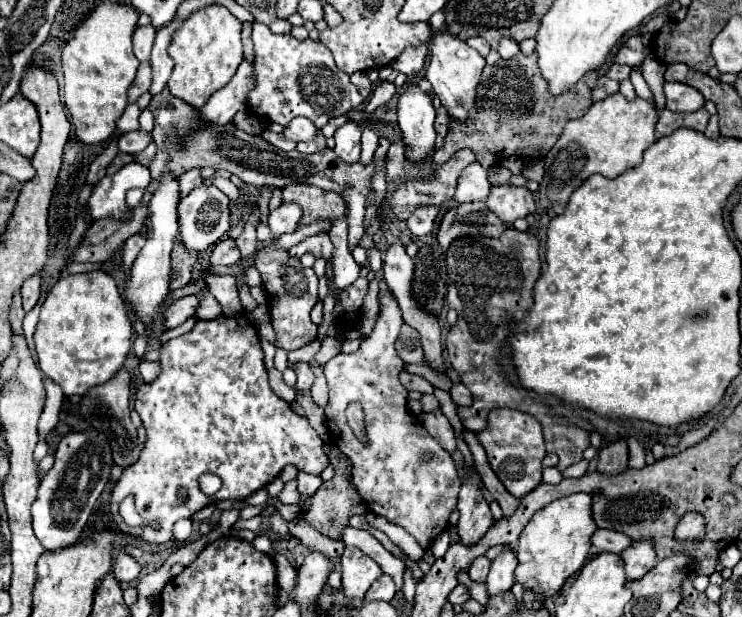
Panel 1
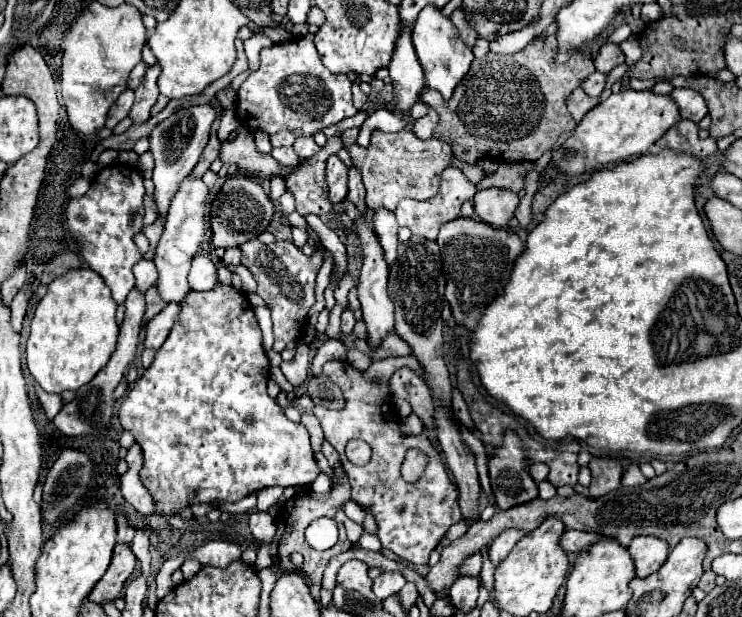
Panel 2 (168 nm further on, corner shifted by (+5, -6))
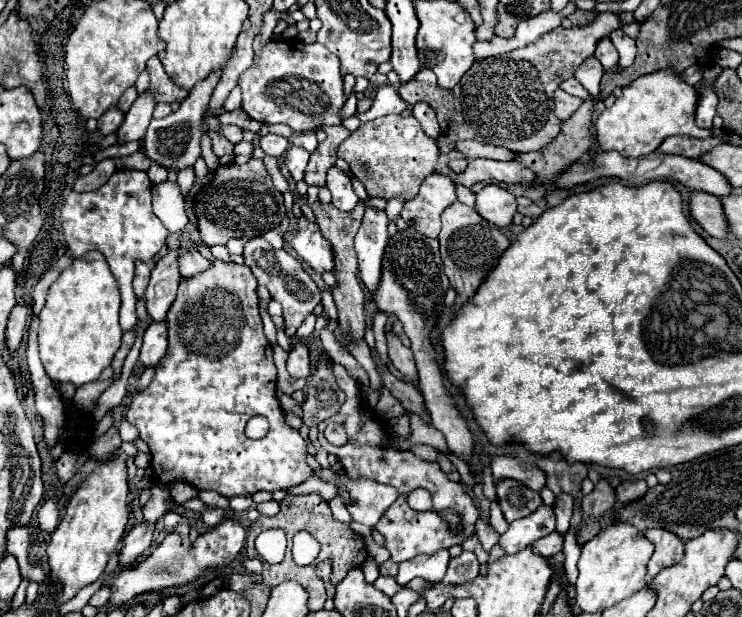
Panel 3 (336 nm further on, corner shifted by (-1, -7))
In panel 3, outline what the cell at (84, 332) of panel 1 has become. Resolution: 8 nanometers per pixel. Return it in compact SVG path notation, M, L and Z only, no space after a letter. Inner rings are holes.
M88 252L88 256L74 258L72 266L62 270L50 286L46 306L40 312L38 348L48 376L76 386L94 382L102 370L112 364L120 348L122 328L118 324L118 310L120 290L104 256L100 256L100 252Z

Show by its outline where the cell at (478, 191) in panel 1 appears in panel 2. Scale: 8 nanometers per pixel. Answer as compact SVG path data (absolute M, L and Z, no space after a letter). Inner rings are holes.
M448 167L442 173L442 183L440 183L440 191L434 199L430 201L414 201L414 199L402 199L402 203L398 203L396 207L396 219L400 227L408 227L414 235L422 235L426 239L436 239L438 231L442 227L442 223L448 223L450 219L456 219L460 215L460 207L464 201L470 201L476 195L476 185L470 183L466 179L466 175L462 175L462 171L458 171L456 167Z

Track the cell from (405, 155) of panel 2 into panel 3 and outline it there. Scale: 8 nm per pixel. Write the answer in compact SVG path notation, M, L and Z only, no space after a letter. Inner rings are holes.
M388 114L360 124L360 128L354 130L338 148L338 158L348 162L352 174L366 186L368 196L380 196L386 200L400 194L406 200L416 196L422 180L434 172L438 156L440 150L436 140L422 132L420 122L414 116L406 118L398 114Z

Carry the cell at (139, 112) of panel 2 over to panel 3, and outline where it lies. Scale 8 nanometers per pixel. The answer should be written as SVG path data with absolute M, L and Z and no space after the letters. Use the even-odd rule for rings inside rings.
M144 92L140 98L136 98L132 108L124 116L124 124L116 132L116 138L118 138L116 144L142 140L144 132L146 132L146 128L148 128L148 124L152 120L154 106L156 106L156 102L154 102L154 94L152 92Z

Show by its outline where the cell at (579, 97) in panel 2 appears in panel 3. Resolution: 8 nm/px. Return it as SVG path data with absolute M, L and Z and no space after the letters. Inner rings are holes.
M560 88L554 92L554 110L556 110L556 116L558 116L560 120L566 120L568 116L572 116L572 114L578 110L580 104L582 104L580 98L570 96L570 94L566 94L566 92L560 90Z

